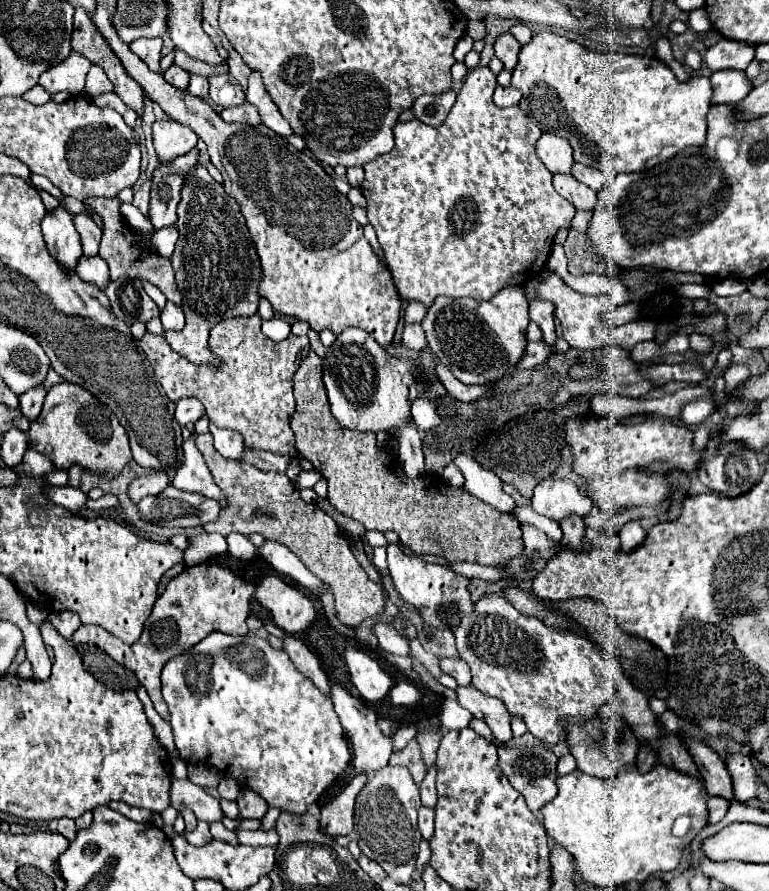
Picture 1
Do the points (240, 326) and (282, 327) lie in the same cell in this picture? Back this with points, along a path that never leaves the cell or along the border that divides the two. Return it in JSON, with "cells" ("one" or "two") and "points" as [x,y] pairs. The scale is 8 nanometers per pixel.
{"cells":"two","points":[[262,320],[261,331],[269,339],[271,339],[271,341],[284,341],[291,334]]}

